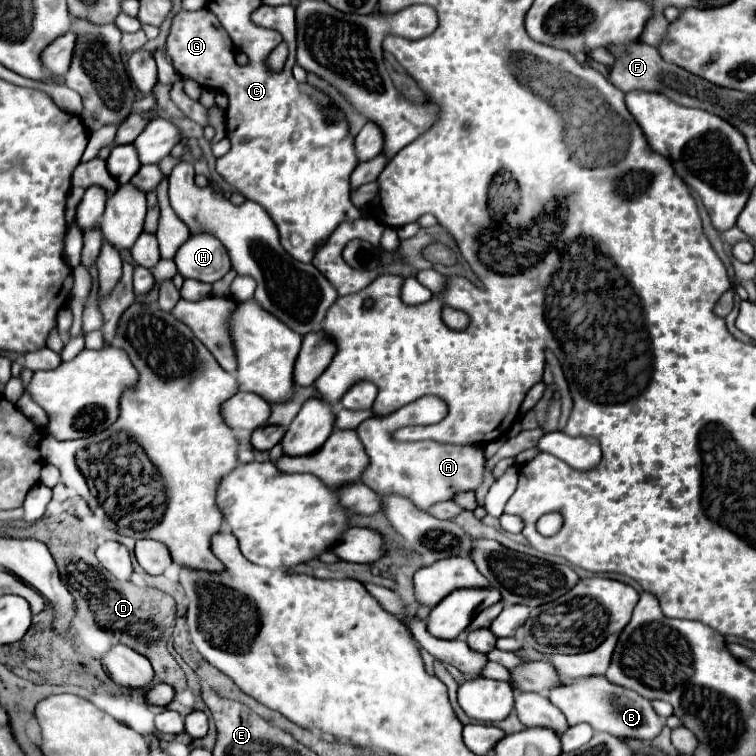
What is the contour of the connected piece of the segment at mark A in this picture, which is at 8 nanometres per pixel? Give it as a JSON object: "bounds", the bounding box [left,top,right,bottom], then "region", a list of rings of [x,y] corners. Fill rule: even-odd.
{"bounds":[356,396,486,510],"region":[[[426,396],[420,398],[384,418],[370,418],[366,422],[362,422],[356,432],[364,444],[364,450],[368,454],[368,466],[362,472],[362,482],[372,488],[376,494],[400,494],[400,496],[408,496],[420,510],[428,510],[430,506],[438,504],[438,502],[446,502],[452,500],[456,494],[460,492],[474,492],[480,484],[482,484],[482,476],[484,476],[484,468],[486,468],[486,456],[484,456],[484,448],[482,446],[454,446],[454,444],[440,444],[440,442],[398,442],[392,438],[392,432],[396,432],[398,428],[410,426],[410,422],[438,422],[448,414],[448,406],[444,400],[436,398],[436,396]]]}

